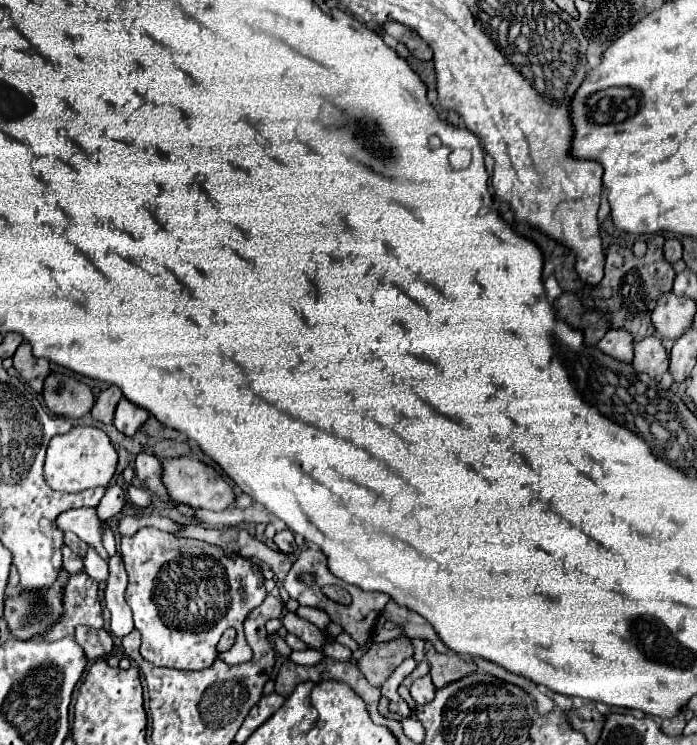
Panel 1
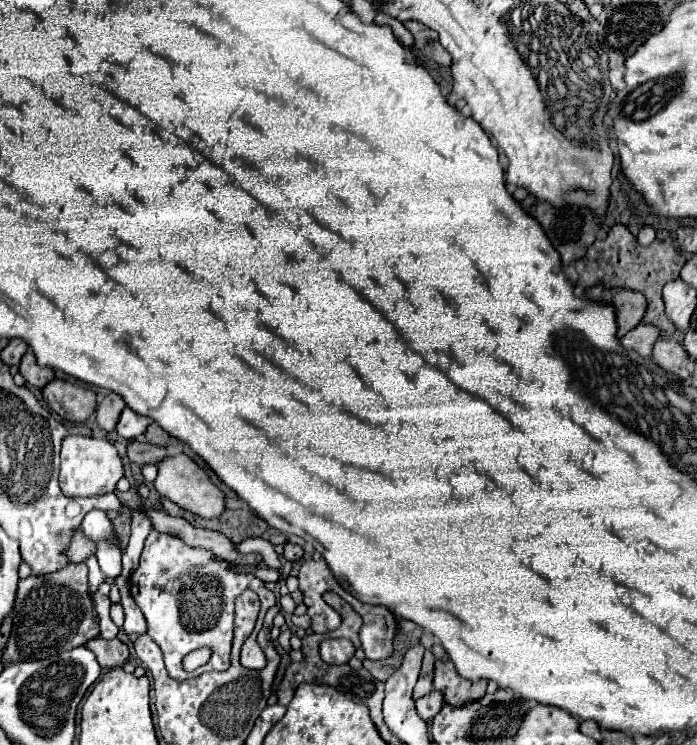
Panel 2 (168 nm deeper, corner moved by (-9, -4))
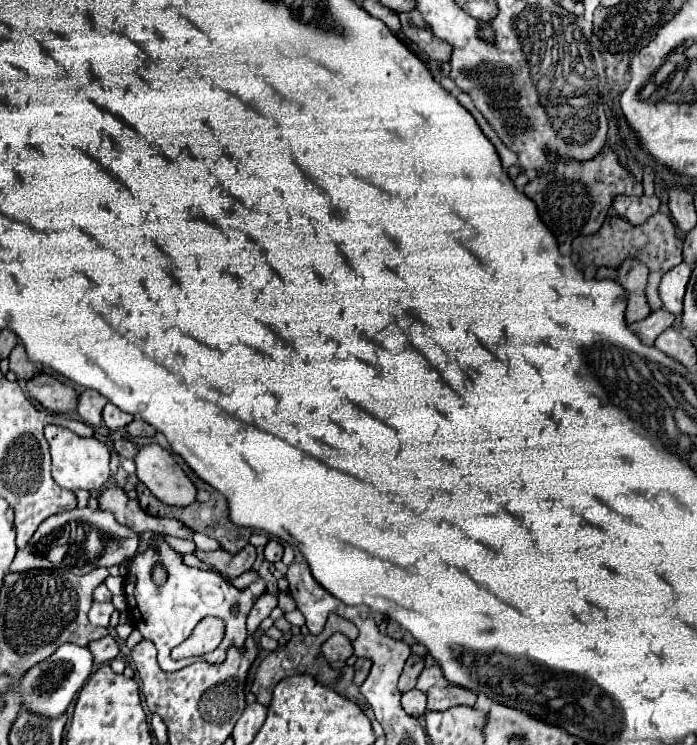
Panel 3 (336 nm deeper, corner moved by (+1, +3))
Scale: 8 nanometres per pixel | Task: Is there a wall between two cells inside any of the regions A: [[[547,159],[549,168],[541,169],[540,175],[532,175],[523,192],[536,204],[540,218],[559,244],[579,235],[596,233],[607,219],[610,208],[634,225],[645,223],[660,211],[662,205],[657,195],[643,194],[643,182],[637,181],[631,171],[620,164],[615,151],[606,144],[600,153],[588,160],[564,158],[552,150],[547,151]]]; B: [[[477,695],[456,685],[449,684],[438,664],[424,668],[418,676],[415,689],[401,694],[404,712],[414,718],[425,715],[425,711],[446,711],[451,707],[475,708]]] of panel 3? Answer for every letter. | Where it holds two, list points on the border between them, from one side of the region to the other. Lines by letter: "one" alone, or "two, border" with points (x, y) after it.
A: two, border (643, 194), (635, 196), (620, 193), (612, 201), (611, 207)
B: two, border (415, 688), (426, 698), (427, 709)

